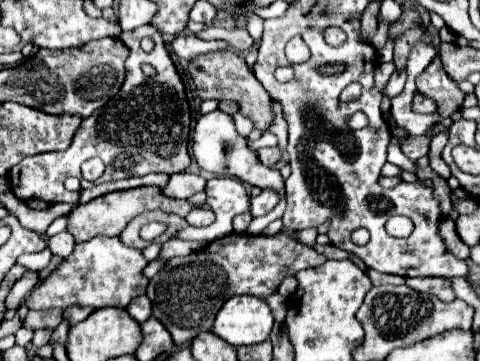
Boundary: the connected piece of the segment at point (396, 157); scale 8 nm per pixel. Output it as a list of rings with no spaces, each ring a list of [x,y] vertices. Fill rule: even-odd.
[[[392,137],[390,145],[388,145],[388,161],[394,163],[394,165],[398,165],[398,167],[404,169],[404,171],[412,171],[412,173],[416,173],[417,171],[415,163],[412,163],[412,167],[410,167],[410,159],[402,153],[402,149],[400,149],[400,139],[398,139],[398,137]]]

